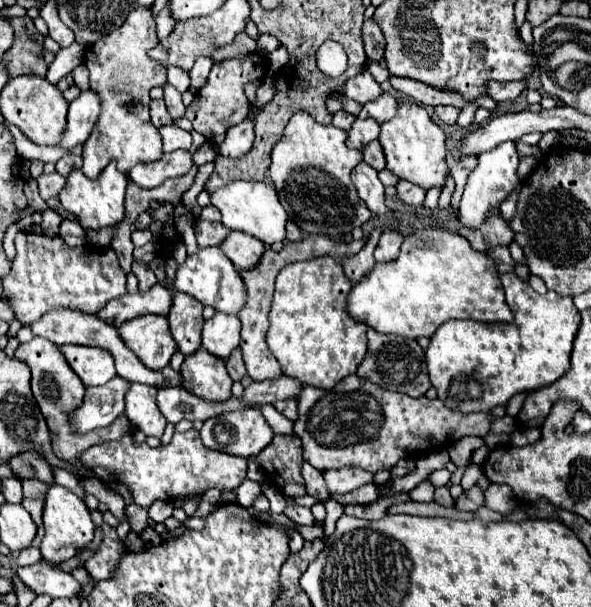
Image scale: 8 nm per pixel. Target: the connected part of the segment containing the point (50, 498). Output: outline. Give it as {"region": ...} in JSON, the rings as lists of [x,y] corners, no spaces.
{"region":[[[51,483],[47,487],[47,497],[43,507],[43,525],[45,525],[45,537],[41,541],[41,555],[43,559],[55,561],[55,563],[63,563],[75,557],[75,553],[93,539],[93,531],[95,531],[87,505],[73,491],[57,483]]]}

